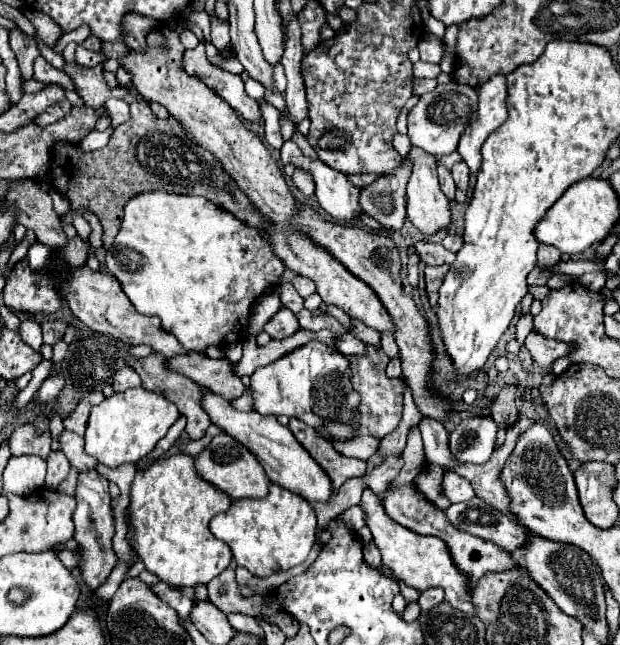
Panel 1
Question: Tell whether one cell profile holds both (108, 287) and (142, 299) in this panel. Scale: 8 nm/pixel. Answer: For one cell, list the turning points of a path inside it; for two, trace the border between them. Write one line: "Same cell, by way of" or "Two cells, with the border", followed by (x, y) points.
Two cells, with the border (104, 269), (107, 273), (115, 276), (115, 279), (118, 279), (127, 299), (130, 299), (130, 302), (140, 314), (157, 316), (161, 320)

